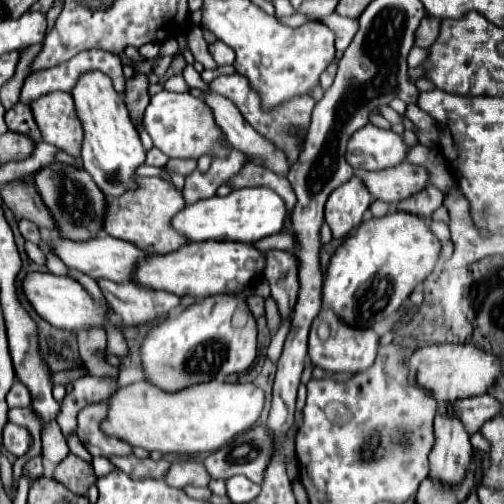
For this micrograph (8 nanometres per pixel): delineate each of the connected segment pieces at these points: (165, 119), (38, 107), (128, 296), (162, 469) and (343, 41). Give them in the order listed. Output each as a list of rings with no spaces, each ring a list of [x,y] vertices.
[[[170,91],[156,93],[146,107],[142,123],[148,135],[152,137],[154,147],[158,147],[170,159],[198,159],[202,155],[222,159],[230,151],[224,131],[214,121],[212,109],[208,109],[202,97],[194,97],[190,93],[170,93]]]
[[[54,91],[54,93],[48,93],[48,95],[42,95],[38,99],[34,99],[30,103],[30,109],[34,113],[34,119],[36,119],[36,125],[40,127],[40,133],[42,133],[42,139],[64,149],[66,153],[78,157],[80,155],[80,141],[82,141],[82,125],[74,113],[74,101],[72,101],[72,95],[70,93],[64,93],[64,91]]]
[[[108,279],[98,281],[108,307],[120,315],[126,327],[138,327],[150,323],[174,307],[178,307],[180,297],[166,291],[150,291],[136,283],[114,283]]]
[[[134,455],[128,457],[112,457],[110,459],[120,471],[128,473],[128,477],[132,479],[164,479],[168,469],[170,469],[170,461],[152,461],[152,459],[138,459]]]
[[[332,13],[332,15],[324,17],[322,23],[328,25],[336,33],[336,55],[340,57],[358,31],[358,19],[350,19],[350,17],[342,17],[338,13]]]

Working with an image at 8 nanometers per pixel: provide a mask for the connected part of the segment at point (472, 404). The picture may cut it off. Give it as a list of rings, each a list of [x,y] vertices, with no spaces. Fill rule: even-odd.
[[[488,393],[476,395],[476,397],[466,397],[452,401],[450,405],[450,415],[458,417],[458,421],[464,425],[466,433],[472,435],[480,429],[480,425],[496,415],[500,415],[500,403],[490,397]]]

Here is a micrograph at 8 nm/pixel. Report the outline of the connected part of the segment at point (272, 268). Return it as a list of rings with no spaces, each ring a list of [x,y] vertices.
[[[268,249],[264,251],[266,267],[264,277],[270,283],[272,297],[278,303],[278,309],[282,313],[282,319],[286,319],[296,305],[300,281],[298,281],[298,269],[300,263],[294,257],[292,251],[280,251],[280,249]]]

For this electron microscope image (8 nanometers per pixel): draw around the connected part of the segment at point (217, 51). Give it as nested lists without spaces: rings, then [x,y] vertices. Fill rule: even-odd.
[[[216,39],[216,43],[208,45],[208,51],[210,51],[210,55],[214,57],[214,61],[218,65],[232,65],[234,63],[234,51],[218,39]]]

